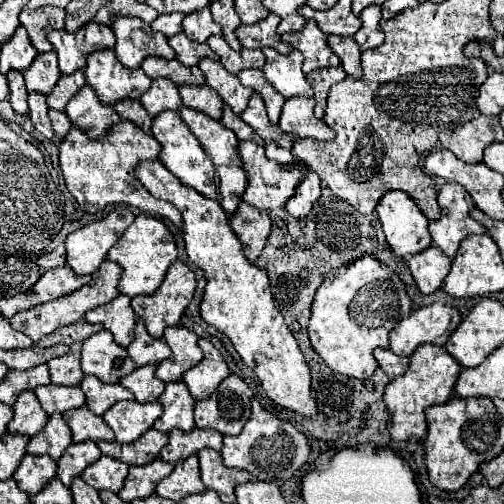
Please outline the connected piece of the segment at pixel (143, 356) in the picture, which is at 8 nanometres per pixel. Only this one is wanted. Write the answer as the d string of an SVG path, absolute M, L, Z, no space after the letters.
M142 319L136 321L136 337L134 337L134 341L130 343L130 347L126 351L138 367L150 365L150 363L158 365L164 359L168 359L170 353L172 353L164 339L154 339L154 337L148 335Z

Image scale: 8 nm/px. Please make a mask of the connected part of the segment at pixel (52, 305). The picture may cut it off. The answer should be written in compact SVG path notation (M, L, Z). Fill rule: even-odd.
M104 261L102 267L92 275L92 281L86 283L84 287L80 287L78 291L74 291L74 293L70 293L70 295L62 297L62 299L56 299L56 301L38 305L38 307L34 307L34 309L30 309L30 311L16 313L16 315L10 317L8 321L10 321L10 325L12 325L16 331L22 331L24 335L28 335L32 341L38 343L42 337L54 333L56 329L80 321L88 309L98 307L98 305L104 305L104 303L116 299L116 297L120 295L120 291L118 291L120 275L122 275L122 267L118 267L118 263L114 263L114 261Z

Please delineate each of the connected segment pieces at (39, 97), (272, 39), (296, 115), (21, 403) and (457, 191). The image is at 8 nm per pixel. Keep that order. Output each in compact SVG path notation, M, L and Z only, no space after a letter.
M30 93L30 95L28 95L28 103L30 103L30 113L28 113L28 117L32 119L34 127L36 127L46 139L54 139L52 123L50 123L50 117L48 117L46 95L42 95L42 93Z
M272 13L254 25L240 25L238 27L238 39L242 43L242 47L246 49L262 49L262 47L272 47L282 55L292 53L292 47L288 43L284 43L280 39L280 35L276 33L276 27L280 23L280 17L274 17Z
M308 97L286 99L278 125L296 137L310 137L320 141L334 139L334 131L322 119L314 117L314 99Z
M26 391L18 397L14 403L14 419L8 425L8 433L24 433L24 435L34 435L44 429L48 421L48 415L40 407L40 401L34 391Z
M446 183L438 193L438 205L442 209L442 217L438 221L430 221L430 235L434 245L454 259L462 239L472 233L482 235L486 229L470 217L474 201L460 183Z

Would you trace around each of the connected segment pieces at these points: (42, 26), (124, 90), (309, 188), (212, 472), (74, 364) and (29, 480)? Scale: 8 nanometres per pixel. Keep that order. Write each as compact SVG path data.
M42 7L42 9L28 9L20 11L20 25L26 27L28 37L38 53L46 53L52 49L50 41L46 39L48 31L64 27L64 9L60 7Z
M98 49L90 53L86 79L102 103L110 105L122 97L138 99L152 83L142 69L126 69L122 63L118 63L114 49Z
M284 165L284 167L302 167L306 171L306 177L300 181L300 185L296 187L296 193L292 195L292 199L288 199L286 203L286 211L296 217L296 219L304 219L310 211L314 201L320 197L320 177L316 171L312 171L308 165Z
M214 449L200 451L198 459L200 459L200 475L206 489L216 491L224 503L236 503L236 495L234 495L236 485L248 483L252 475L242 469L226 467L222 455Z
M74 343L70 345L70 353L56 357L48 363L54 385L80 385L84 377L80 369L80 349L82 349L82 343Z
M26 455L20 463L20 467L14 473L14 479L22 491L26 491L30 497L38 495L52 479L56 477L56 461L52 461L46 455Z

